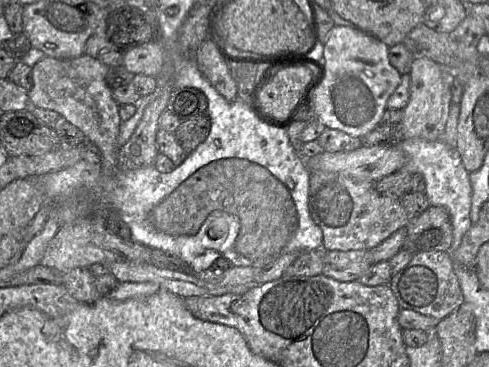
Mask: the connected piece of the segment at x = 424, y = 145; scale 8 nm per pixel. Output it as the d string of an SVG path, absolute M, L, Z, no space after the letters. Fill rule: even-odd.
M410 138L397 142L398 147L406 155L406 162L400 169L415 175L420 173L425 179L425 195L431 206L445 208L453 224L453 242L450 252L455 251L461 244L463 236L471 228L470 209L472 188L469 172L464 168L456 149L449 147L444 141L427 141L420 138Z

